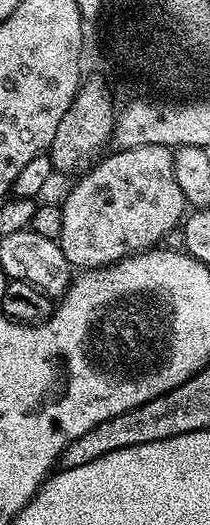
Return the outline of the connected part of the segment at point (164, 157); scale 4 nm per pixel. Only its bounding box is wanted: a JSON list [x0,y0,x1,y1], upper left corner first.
[57,146,184,268]

